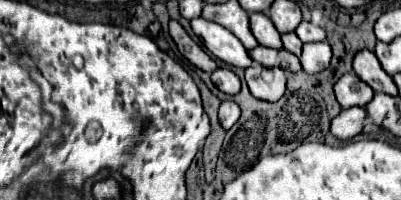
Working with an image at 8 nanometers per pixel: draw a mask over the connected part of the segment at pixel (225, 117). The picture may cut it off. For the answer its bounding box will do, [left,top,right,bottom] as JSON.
[218,101,240,129]

